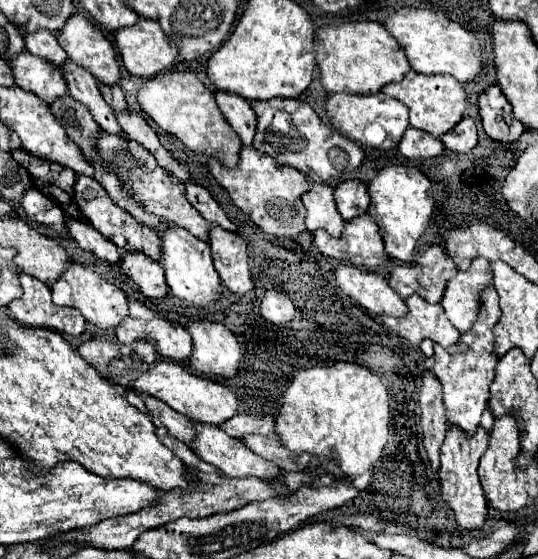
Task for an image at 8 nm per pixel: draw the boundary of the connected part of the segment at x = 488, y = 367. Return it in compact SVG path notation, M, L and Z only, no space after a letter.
M490 286L482 292L480 302L482 302L482 312L478 314L472 330L462 334L462 338L460 338L464 350L448 352L436 344L434 346L434 366L432 366L432 374L442 384L442 402L446 408L448 424L462 428L462 432L466 432L468 436L476 434L480 416L482 416L488 396L490 396L488 388L494 380L494 370L498 364L498 358L494 354L494 332L492 330L494 330L496 322L500 320L500 308L498 308L498 294L496 294L494 286Z

